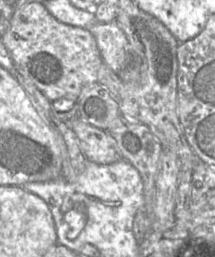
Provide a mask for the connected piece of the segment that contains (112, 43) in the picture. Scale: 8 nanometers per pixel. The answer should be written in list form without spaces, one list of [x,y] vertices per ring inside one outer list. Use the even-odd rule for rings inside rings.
[[[116,21],[101,23],[95,22],[90,27],[81,27],[90,30],[94,36],[103,62],[114,71],[122,82],[136,83],[141,77],[141,59],[131,50],[125,33]]]

